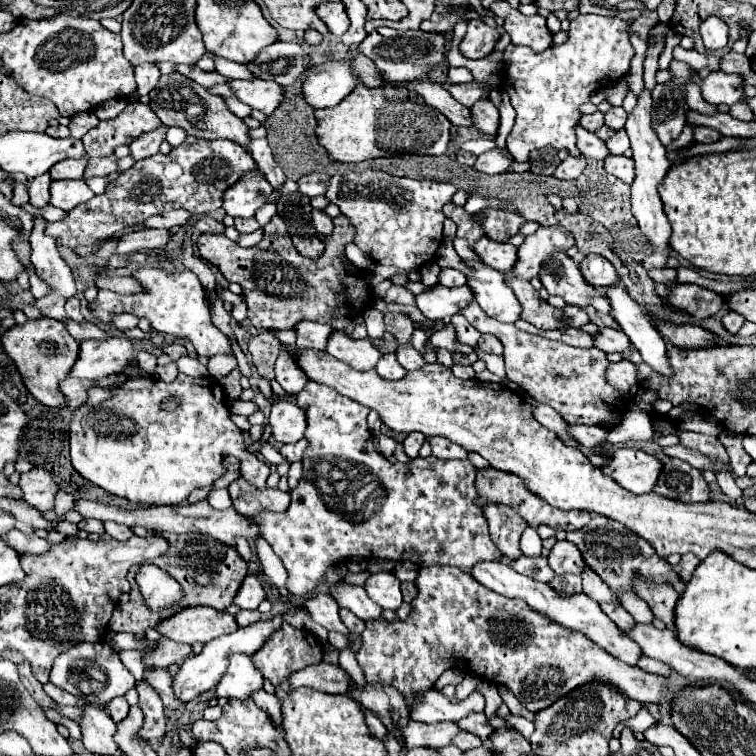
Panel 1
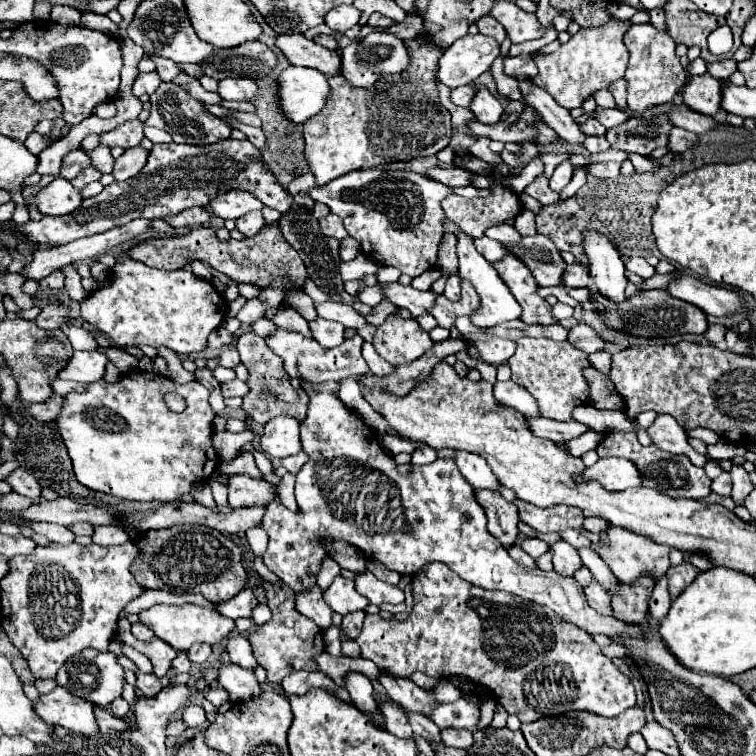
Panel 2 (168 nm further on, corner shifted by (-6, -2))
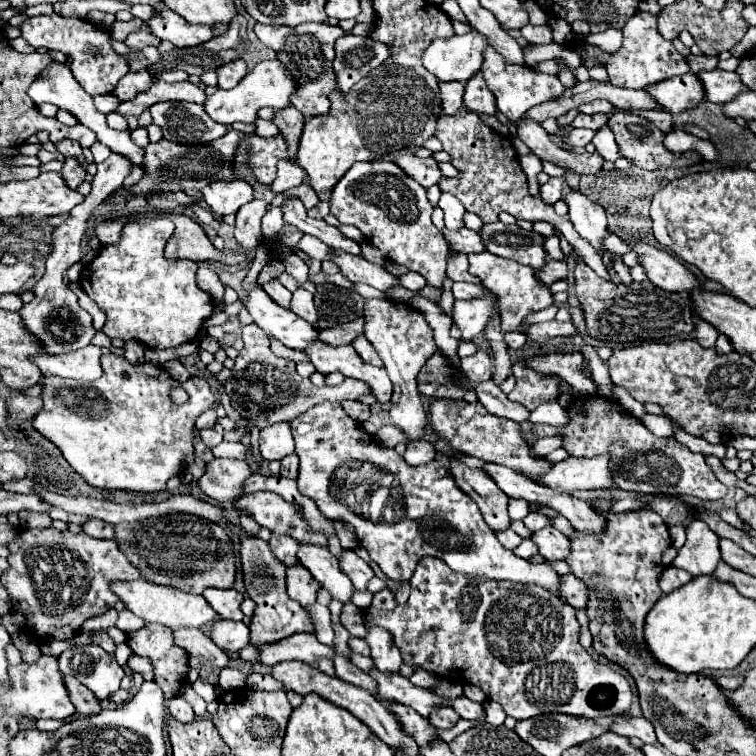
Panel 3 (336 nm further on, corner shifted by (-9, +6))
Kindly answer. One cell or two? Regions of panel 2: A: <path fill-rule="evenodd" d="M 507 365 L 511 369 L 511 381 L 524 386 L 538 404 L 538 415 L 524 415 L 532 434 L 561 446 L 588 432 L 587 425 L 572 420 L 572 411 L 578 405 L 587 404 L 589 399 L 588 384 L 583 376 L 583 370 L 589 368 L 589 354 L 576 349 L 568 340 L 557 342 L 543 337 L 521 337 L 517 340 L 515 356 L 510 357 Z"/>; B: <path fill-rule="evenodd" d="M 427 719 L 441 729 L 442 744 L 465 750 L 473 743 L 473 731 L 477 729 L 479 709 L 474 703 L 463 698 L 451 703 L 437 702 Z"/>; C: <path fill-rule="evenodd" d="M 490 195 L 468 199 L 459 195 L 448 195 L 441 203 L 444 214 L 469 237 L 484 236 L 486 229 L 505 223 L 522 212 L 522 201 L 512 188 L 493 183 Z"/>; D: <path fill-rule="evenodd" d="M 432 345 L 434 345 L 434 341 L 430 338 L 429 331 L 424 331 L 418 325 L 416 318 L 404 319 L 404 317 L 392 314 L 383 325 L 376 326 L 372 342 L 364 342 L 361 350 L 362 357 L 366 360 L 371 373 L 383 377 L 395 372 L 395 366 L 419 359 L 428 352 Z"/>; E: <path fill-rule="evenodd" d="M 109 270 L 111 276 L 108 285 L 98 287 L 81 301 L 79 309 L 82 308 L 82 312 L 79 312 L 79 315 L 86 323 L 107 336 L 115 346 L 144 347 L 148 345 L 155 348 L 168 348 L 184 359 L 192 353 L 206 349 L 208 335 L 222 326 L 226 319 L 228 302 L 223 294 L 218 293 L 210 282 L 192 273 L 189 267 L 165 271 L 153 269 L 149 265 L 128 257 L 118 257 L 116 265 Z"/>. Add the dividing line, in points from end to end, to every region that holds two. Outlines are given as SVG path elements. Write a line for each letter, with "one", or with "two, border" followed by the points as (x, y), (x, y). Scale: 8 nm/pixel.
A: two, border (539, 414), (560, 421), (571, 420)
B: two, border (441, 729), (448, 727), (467, 728), (472, 732)
C: one
D: two, border (371, 342), (373, 348), (394, 366)
E: one

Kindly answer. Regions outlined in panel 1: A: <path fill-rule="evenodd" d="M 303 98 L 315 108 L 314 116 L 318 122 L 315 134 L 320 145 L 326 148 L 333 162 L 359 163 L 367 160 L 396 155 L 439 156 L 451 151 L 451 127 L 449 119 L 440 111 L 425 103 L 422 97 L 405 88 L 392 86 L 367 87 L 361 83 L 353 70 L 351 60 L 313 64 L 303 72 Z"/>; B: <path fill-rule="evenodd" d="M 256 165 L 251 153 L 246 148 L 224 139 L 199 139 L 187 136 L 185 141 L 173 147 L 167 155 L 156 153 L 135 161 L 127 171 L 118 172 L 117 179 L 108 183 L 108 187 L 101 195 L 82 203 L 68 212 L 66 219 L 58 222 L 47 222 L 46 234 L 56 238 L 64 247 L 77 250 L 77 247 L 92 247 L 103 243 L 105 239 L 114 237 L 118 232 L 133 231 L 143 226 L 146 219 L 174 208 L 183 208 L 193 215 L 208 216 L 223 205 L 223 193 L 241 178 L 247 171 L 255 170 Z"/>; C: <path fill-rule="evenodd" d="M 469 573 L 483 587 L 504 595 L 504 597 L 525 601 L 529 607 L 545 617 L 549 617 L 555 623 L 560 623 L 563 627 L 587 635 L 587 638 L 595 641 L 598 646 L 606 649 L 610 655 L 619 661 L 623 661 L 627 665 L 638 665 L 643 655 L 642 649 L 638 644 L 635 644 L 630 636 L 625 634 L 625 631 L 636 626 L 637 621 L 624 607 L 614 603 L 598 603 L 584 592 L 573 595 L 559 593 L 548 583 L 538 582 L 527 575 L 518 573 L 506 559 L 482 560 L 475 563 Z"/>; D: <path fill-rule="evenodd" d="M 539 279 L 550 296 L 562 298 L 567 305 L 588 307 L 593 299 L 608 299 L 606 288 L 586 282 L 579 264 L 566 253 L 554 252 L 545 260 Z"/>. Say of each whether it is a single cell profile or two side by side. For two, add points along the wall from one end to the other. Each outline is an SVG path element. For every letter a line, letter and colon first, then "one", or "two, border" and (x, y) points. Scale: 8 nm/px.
A: two, border (360, 83), (334, 106), (315, 109)
B: one
C: two, border (601, 603), (599, 606), (625, 630)
D: one

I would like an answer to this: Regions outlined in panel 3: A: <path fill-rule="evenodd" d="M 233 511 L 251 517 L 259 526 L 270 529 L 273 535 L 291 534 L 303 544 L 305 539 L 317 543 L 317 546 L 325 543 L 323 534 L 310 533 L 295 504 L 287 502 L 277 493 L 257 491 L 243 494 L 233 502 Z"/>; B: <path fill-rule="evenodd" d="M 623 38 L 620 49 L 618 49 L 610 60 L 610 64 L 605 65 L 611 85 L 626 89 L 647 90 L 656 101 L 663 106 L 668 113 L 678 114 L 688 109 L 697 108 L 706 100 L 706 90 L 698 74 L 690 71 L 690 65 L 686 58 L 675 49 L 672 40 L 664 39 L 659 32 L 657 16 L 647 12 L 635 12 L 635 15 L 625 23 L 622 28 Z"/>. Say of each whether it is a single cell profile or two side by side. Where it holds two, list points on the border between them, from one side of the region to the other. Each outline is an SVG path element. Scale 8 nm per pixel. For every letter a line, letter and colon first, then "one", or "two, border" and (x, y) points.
A: one
B: two, border (689, 70), (684, 74), (660, 80), (653, 85), (649, 85), (646, 89)

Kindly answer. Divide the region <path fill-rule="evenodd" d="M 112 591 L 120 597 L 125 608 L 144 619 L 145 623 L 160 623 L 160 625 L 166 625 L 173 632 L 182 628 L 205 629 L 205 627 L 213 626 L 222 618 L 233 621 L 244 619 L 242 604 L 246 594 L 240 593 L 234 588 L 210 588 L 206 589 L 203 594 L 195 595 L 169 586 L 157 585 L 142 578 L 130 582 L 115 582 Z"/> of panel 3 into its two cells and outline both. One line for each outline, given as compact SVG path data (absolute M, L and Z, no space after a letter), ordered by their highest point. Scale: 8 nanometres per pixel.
M144 578L130 582L115 582L112 591L120 597L125 608L144 619L145 623L160 623L173 632L182 628L205 629L222 619L202 594L185 593L169 586L151 583Z
M210 588L203 592L203 597L211 604L214 611L219 613L220 617L227 620L241 621L244 619L242 611L243 599L246 594L240 593L237 589L217 589Z

